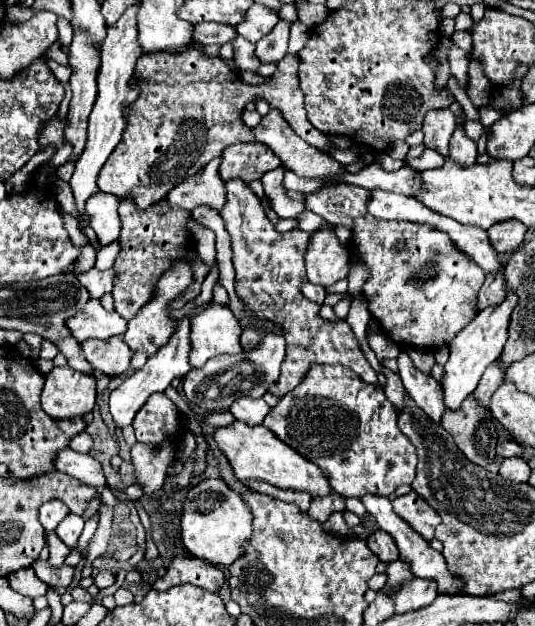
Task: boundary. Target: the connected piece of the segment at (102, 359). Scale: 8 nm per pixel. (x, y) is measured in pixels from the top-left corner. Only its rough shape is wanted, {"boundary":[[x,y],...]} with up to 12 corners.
{"boundary":[[122,335],[82,343],[92,367],[106,375],[124,373],[134,355]]}

